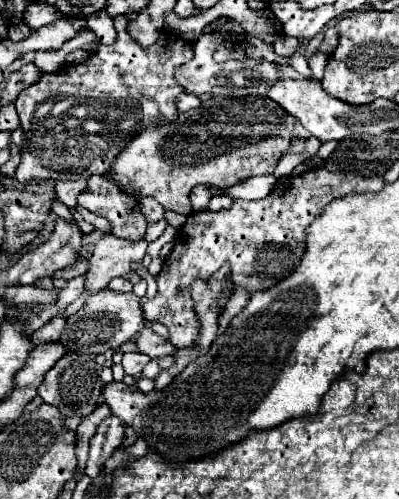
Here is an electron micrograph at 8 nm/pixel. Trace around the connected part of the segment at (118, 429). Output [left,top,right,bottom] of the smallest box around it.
[84,415,124,479]

